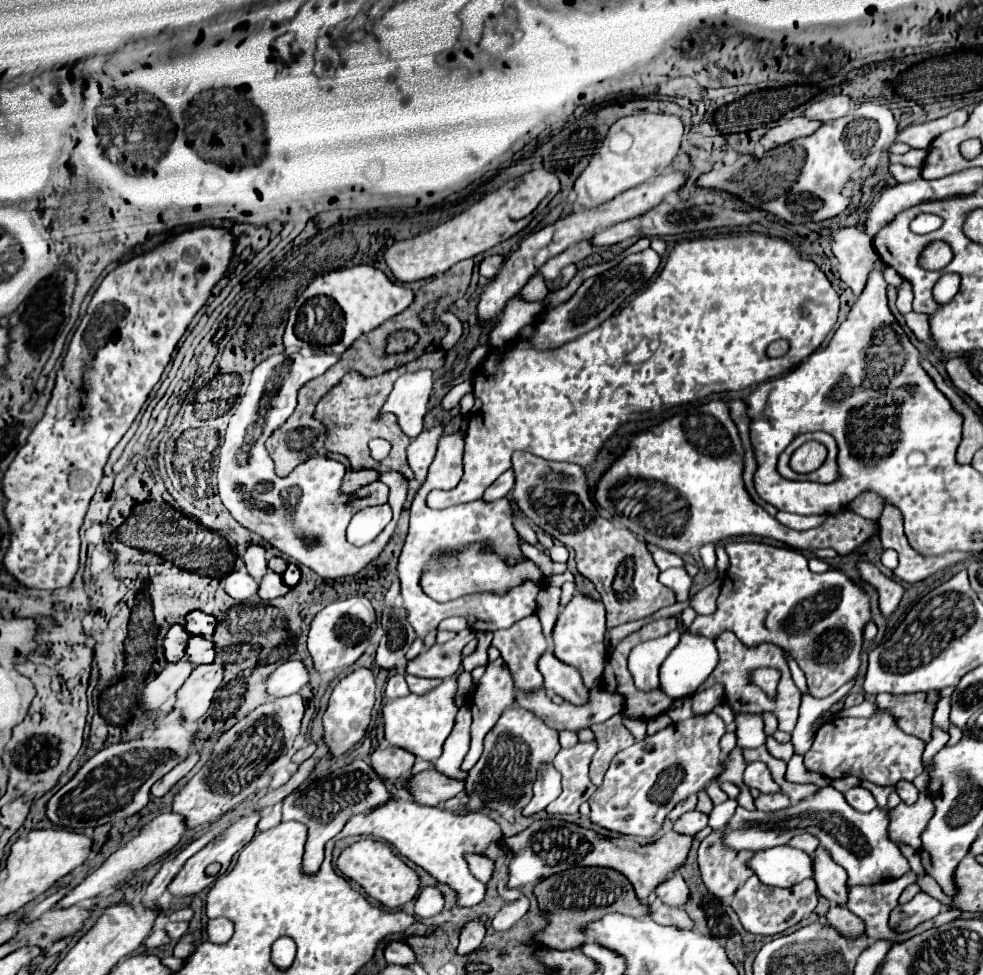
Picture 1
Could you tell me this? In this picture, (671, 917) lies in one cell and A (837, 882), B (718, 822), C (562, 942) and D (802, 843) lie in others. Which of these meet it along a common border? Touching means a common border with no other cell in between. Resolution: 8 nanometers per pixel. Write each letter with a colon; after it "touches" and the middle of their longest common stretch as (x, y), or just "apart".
A: apart
B: apart
C: touches (648, 909)
D: apart

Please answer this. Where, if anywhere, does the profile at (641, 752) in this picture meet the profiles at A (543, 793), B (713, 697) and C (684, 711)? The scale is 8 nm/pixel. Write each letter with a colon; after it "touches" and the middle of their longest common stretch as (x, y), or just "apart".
A: apart
B: touches (704, 714)
C: touches (685, 719)

